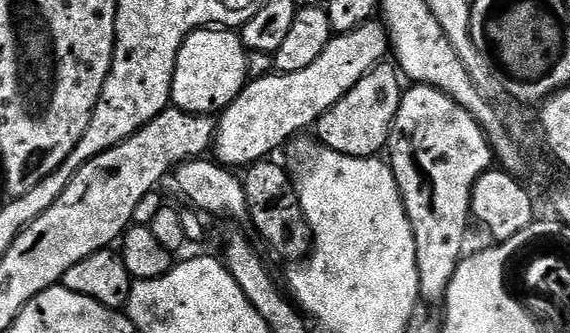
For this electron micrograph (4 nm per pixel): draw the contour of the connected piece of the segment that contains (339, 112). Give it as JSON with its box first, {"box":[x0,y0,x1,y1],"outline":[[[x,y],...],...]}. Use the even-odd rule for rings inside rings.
{"box":[316,63,403,157],"outline":[[[382,63],[377,65],[335,107],[331,107],[317,120],[316,140],[331,151],[339,151],[352,157],[378,156],[389,144],[389,132],[393,129],[395,115],[399,111],[399,103],[403,92],[402,78],[396,64]]]}

